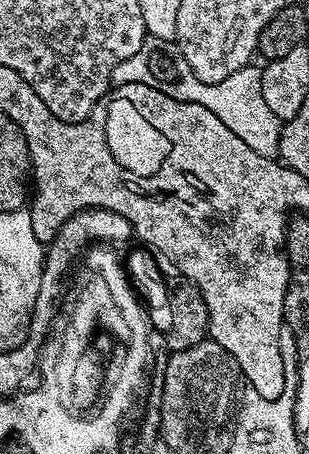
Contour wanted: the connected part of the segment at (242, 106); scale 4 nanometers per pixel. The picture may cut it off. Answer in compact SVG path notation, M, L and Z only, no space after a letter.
M249 64L221 83L194 85L189 87L185 94L196 98L194 104L202 104L202 108L214 112L214 116L218 116L218 120L222 120L222 124L226 124L226 128L230 128L234 136L239 136L244 143L250 144L250 148L254 148L258 156L276 158L280 153L282 119L270 112L266 99L262 97L260 72L259 65Z

